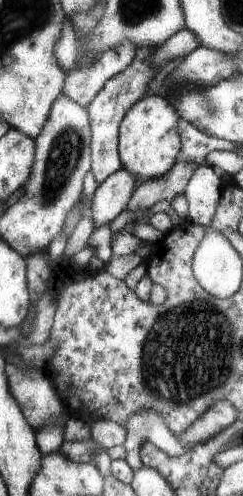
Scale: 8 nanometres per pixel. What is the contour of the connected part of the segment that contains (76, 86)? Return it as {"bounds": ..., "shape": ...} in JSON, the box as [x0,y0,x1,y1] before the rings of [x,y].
{"bounds":[60,42,136,108],"shape":[[[124,42],[98,56],[88,68],[74,68],[66,74],[60,96],[68,96],[72,98],[72,102],[78,102],[82,108],[86,108],[92,102],[92,98],[100,92],[106,80],[110,80],[112,76],[120,74],[126,66],[130,66],[134,54],[136,46],[132,42]]]}

